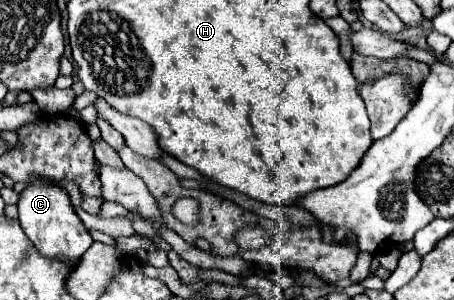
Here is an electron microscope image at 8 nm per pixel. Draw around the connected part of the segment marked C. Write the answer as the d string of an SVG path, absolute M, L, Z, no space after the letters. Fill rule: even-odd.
M36 179L28 183L28 187L20 193L18 199L18 215L24 233L38 247L40 253L46 253L46 257L76 261L94 243L88 229L82 225L80 217L74 211L68 191L48 179Z

